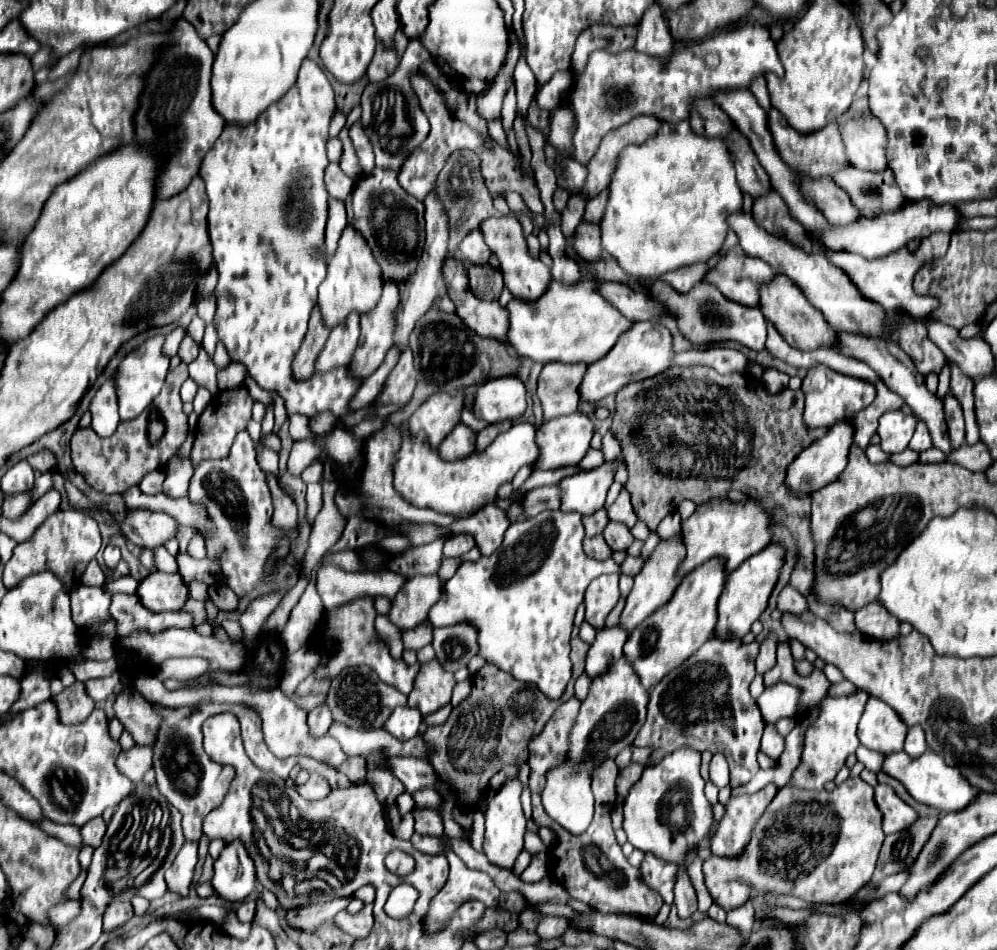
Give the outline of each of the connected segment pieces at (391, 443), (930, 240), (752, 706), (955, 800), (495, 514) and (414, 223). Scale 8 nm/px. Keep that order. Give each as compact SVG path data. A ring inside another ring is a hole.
M388 424L382 430L376 432L365 441L365 456L366 456L366 468L364 468L364 478L362 478L362 494L356 494L352 496L352 492L344 494L342 490L338 490L336 494L336 506L340 510L342 516L354 516L354 514L360 514L364 518L382 518L384 522L388 524L402 524L402 520L408 520L408 522L430 522L430 524L436 524L436 526L450 526L456 518L454 516L448 516L448 514L438 514L434 510L422 510L422 508L416 508L412 504L408 504L394 488L392 484L392 466L394 466L394 460L396 460L396 452L401 444L401 427L398 425L397 429L394 425Z
M936 232L936 234L928 236L928 238L924 238L916 252L910 252L908 248L900 248L900 250L892 252L890 256L882 256L882 258L876 258L876 260L864 260L862 256L848 254L848 252L830 252L818 242L816 242L816 246L818 246L818 250L822 250L832 260L832 264L840 266L848 274L848 278L856 284L856 288L860 290L860 294L864 298L880 304L886 312L906 310L914 318L924 318L924 316L932 314L938 308L938 300L932 298L932 296L914 294L912 278L918 272L918 268L922 266L922 262L932 260L936 256L944 256L946 250L948 250L948 242L950 242L950 234L948 232Z
M712 636L694 656L680 664L680 668L668 672L668 676L652 688L648 720L634 740L634 746L652 750L646 766L658 764L676 748L690 746L698 752L722 752L730 766L730 786L746 784L758 772L756 754L764 730L760 708L748 692L756 676L756 656L758 642L742 644L738 638Z
M930 748L918 758L910 758L906 752L890 752L884 756L882 772L900 780L914 800L932 806L942 814L964 810L980 794L978 788L974 788L966 782L966 778L960 774L960 770L956 766L946 764L942 760L942 756L932 752Z
M486 504L484 508L480 508L480 512L472 514L470 518L454 522L450 530L472 534L476 546L480 548L480 554L490 556L492 552L496 552L496 548L500 548L502 536L508 526L510 522L506 518L506 512L494 504Z
M374 168L370 176L358 180L344 204L348 224L352 224L352 228L356 228L364 236L364 240L368 240L368 246L382 266L384 278L396 282L408 278L408 274L412 274L412 268L416 266L426 238L424 204L406 194L398 184L396 172L388 168Z

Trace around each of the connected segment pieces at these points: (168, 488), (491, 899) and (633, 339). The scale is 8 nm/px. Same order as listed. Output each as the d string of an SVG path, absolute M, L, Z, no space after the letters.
M172 458L166 466L166 482L164 482L164 494L168 498L182 498L188 494L188 484L192 478L192 462L190 458L180 460Z
M446 846L446 858L450 862L450 878L430 904L430 914L426 918L426 930L430 934L438 932L462 902L480 900L486 908L492 908L496 906L500 896L500 890L494 886L488 874L468 870L464 862L448 846Z
M636 322L628 332L624 332L618 344L598 362L590 364L584 372L584 378L578 386L580 402L598 404L602 398L616 394L630 382L652 378L666 368L670 368L674 356L672 348L672 334L660 322Z

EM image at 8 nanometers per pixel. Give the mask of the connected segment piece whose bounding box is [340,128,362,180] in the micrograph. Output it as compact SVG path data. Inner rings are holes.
M344 128L340 132L340 140L344 144L344 154L342 154L342 162L340 162L340 168L349 177L354 180L360 177L360 164L358 164L358 156L356 156L356 150L352 146L352 140L348 136L348 128Z

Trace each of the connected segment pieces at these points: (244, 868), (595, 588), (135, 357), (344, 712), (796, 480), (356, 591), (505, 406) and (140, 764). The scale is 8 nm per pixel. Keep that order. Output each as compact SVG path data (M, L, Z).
M240 840L226 844L214 862L212 886L228 902L242 902L256 888L256 868Z
M608 574L608 576L600 576L600 578L592 580L586 590L586 596L584 596L584 604L586 604L584 620L590 626L594 626L596 630L604 628L604 620L616 606L618 598L620 598L618 574Z
M152 336L122 360L116 380L114 380L118 408L120 408L120 420L132 420L132 418L140 416L150 406L150 402L158 396L158 392L164 384L166 372L170 368L168 358L164 358L164 354L162 354L162 344L164 344L164 336Z
M342 670L336 678L332 678L326 704L330 706L336 722L356 730L374 730L384 726L384 722L388 720L388 716L396 706L406 706L406 696L396 688L384 684L374 672Z
M840 420L840 424L834 424L824 438L816 440L816 444L810 444L808 448L804 448L804 452L800 452L800 456L796 456L796 460L788 468L786 486L792 488L792 492L800 492L800 494L812 494L812 492L824 488L826 484L836 480L836 476L840 476L840 472L846 468L852 442L854 442L852 440L852 422Z
M332 564L322 566L316 574L316 590L326 610L344 606L346 602L352 602L364 596L372 596L372 598L386 596L392 600L404 582L406 582L404 576L388 570L348 574Z
M500 376L484 382L476 394L472 412L490 424L520 418L526 410L526 388L516 376Z
M134 746L130 750L122 750L120 758L116 760L116 768L120 768L120 774L128 776L134 784L138 784L146 770L152 768L152 748Z

